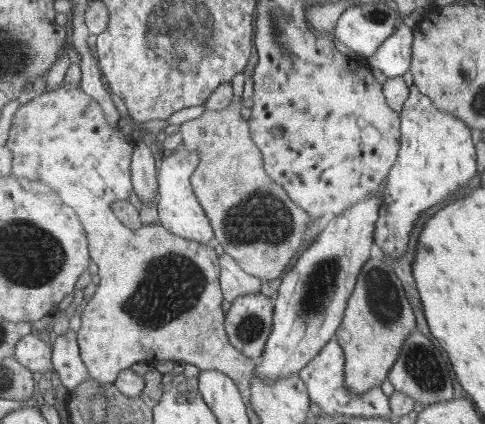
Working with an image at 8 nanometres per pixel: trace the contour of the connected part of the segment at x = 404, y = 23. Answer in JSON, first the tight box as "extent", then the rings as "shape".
{"extent":[371,19,414,79],"shape":[[[401,19],[392,36],[371,56],[371,67],[381,71],[387,79],[407,74],[412,66],[413,41],[414,21]]]}

